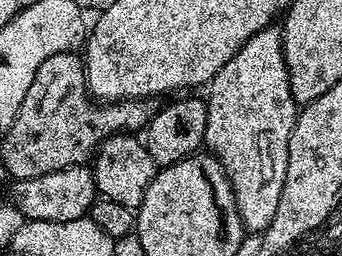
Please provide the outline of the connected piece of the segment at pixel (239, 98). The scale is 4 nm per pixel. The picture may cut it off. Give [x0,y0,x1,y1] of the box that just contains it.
[206,26,298,234]

